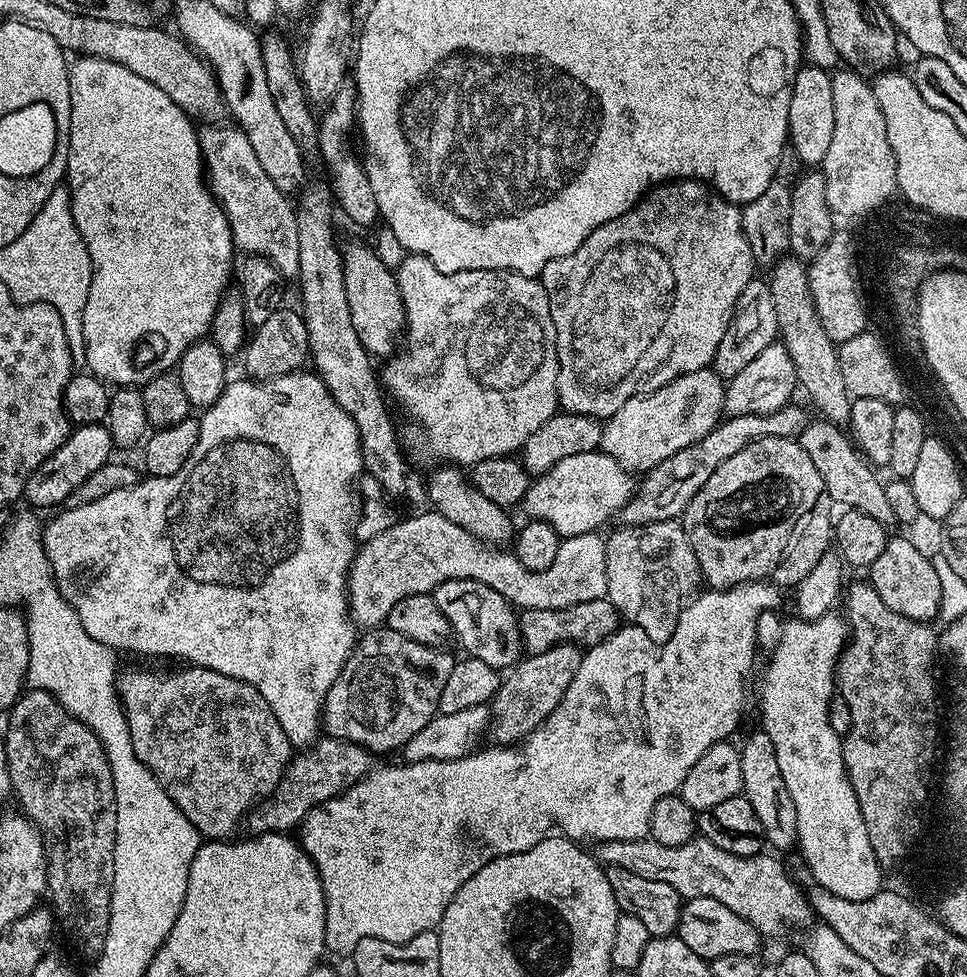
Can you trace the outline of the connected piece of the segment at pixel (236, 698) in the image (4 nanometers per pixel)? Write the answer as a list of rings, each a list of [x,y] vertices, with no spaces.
[[[184,666],[181,672],[124,672],[121,671],[118,676],[118,691],[120,693],[120,703],[124,705],[124,713],[130,726],[130,738],[134,742],[134,752],[138,758],[150,771],[160,779],[160,783],[170,794],[170,798],[176,801],[176,804],[190,818],[190,822],[196,825],[200,831],[201,837],[208,840],[228,840],[235,837],[236,823],[255,806],[259,800],[264,800],[272,791],[281,787],[284,773],[288,770],[288,765],[292,762],[294,749],[292,744],[286,738],[278,718],[274,718],[274,710],[262,698],[262,694],[254,686],[242,682],[233,676],[218,674],[209,668],[197,668],[195,666]]]

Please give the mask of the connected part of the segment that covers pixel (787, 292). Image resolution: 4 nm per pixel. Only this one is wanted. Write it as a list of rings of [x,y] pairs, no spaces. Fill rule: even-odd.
[[[785,254],[771,265],[770,272],[772,277],[767,277],[766,283],[774,298],[774,314],[780,327],[778,336],[794,362],[799,387],[808,391],[809,398],[816,403],[816,408],[820,411],[817,413],[823,419],[841,426],[847,425],[852,419],[853,397],[848,395],[846,382],[842,379],[837,345],[828,337],[818,318],[818,310],[810,294],[808,264],[791,254]]]

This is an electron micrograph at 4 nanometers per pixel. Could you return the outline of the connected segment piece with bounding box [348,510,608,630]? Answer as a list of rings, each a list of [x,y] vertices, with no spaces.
[[[435,510],[427,511],[428,512],[422,513],[421,516],[412,516],[409,520],[401,519],[394,527],[389,528],[388,531],[363,541],[363,543],[359,545],[357,554],[355,558],[352,559],[352,569],[348,571],[348,607],[350,609],[350,615],[357,625],[365,624],[363,627],[368,630],[383,625],[385,621],[387,621],[390,610],[394,606],[394,602],[402,602],[402,598],[404,596],[409,596],[410,594],[418,594],[419,596],[422,596],[435,593],[436,587],[447,580],[477,580],[486,586],[490,586],[494,590],[498,590],[498,592],[508,600],[509,604],[513,606],[519,605],[521,609],[565,608],[566,606],[574,606],[578,602],[594,602],[595,600],[602,600],[608,595],[608,545],[605,537],[603,535],[600,537],[601,533],[599,531],[587,532],[586,534],[578,534],[577,536],[569,536],[561,539],[558,554],[554,554],[554,562],[550,562],[550,566],[546,566],[546,570],[542,570],[541,572],[531,572],[520,566],[515,551],[505,550],[500,546],[493,546],[489,541],[480,540],[474,534],[470,534],[462,526],[454,526],[454,522],[450,522],[445,516],[441,516],[439,512]]]

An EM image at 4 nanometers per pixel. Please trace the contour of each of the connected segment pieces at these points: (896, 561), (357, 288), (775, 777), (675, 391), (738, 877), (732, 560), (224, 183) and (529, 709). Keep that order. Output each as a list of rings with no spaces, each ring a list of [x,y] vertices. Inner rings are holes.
[[[888,538],[885,549],[870,567],[870,583],[878,598],[890,606],[898,614],[906,614],[906,618],[932,622],[940,616],[940,599],[942,586],[939,585],[938,574],[932,565],[929,553],[924,553],[916,544],[908,540]]]
[[[352,244],[348,249],[345,247],[342,252],[342,263],[350,318],[362,346],[373,358],[391,357],[397,351],[398,341],[406,328],[404,303],[395,271],[391,267],[388,269],[383,258],[364,244]]]
[[[756,730],[739,745],[742,758],[742,794],[754,806],[754,814],[758,814],[758,822],[762,822],[763,839],[768,840],[776,848],[788,848],[797,843],[796,815],[794,814],[794,798],[790,798],[790,790],[786,790],[786,781],[782,778],[782,770],[778,766],[778,754],[774,754],[774,742],[770,742],[770,734]]]
[[[707,367],[694,370],[690,374],[682,374],[658,390],[630,398],[613,416],[603,421],[599,451],[619,460],[633,474],[648,472],[654,466],[666,462],[670,454],[678,454],[678,450],[686,450],[690,442],[706,438],[706,434],[710,434],[710,430],[714,430],[716,425],[721,423],[725,387],[725,381],[721,380],[719,374],[711,367]]]
[[[694,838],[682,846],[662,846],[662,842],[642,840],[606,840],[599,845],[598,856],[607,866],[622,866],[630,874],[654,878],[677,888],[681,897],[718,898],[722,906],[730,906],[734,914],[746,918],[761,937],[776,936],[788,924],[800,924],[810,916],[805,889],[788,877],[788,872],[772,856],[736,856],[722,850],[711,838]]]
[[[758,438],[754,442],[750,442],[750,446],[738,450],[738,454],[726,458],[726,462],[722,462],[722,466],[718,466],[718,470],[714,470],[714,474],[710,474],[706,486],[702,486],[702,490],[698,490],[698,494],[694,494],[694,498],[686,506],[682,523],[684,531],[692,537],[692,545],[694,546],[694,554],[698,558],[700,574],[709,589],[727,590],[753,582],[771,582],[777,586],[785,586],[784,584],[795,586],[800,583],[802,578],[806,578],[806,574],[810,574],[810,570],[814,570],[818,558],[822,558],[822,554],[829,551],[830,545],[833,543],[834,514],[832,516],[832,508],[834,509],[834,501],[828,495],[826,486],[822,482],[822,474],[818,474],[814,462],[810,462],[810,454],[806,454],[806,450],[802,450],[799,439]]]
[[[204,126],[199,129],[200,152],[204,155],[206,176],[210,181],[210,187],[217,200],[224,208],[228,216],[228,225],[232,227],[232,242],[237,249],[241,248],[244,254],[263,254],[269,257],[281,277],[292,278],[300,275],[300,255],[298,254],[298,226],[296,225],[296,212],[288,205],[289,197],[266,178],[266,170],[262,170],[258,158],[254,154],[254,146],[250,146],[250,138],[239,126],[232,128],[212,128],[216,126]]]
[[[556,644],[545,652],[525,655],[501,679],[500,688],[490,701],[490,733],[497,745],[512,746],[523,741],[562,702],[566,686],[574,682],[584,652],[575,644]]]

